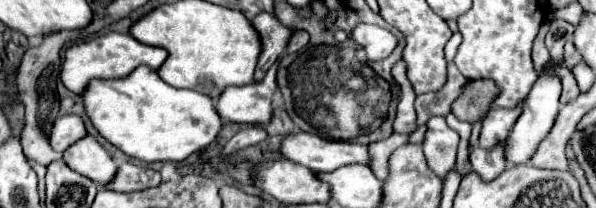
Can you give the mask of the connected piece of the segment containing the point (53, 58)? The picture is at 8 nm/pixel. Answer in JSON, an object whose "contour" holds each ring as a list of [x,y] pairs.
{"contour":[[[85,29],[79,31],[61,31],[61,33],[53,33],[47,35],[39,47],[31,47],[25,53],[25,59],[19,67],[19,75],[17,75],[17,85],[21,89],[21,101],[25,105],[25,127],[21,133],[21,145],[25,151],[27,159],[33,159],[39,165],[49,165],[55,159],[61,159],[59,153],[55,153],[49,145],[49,133],[53,127],[53,121],[59,117],[59,93],[57,93],[57,85],[59,85],[59,73],[61,73],[61,49],[67,41],[71,41],[73,37],[83,37]]]}

